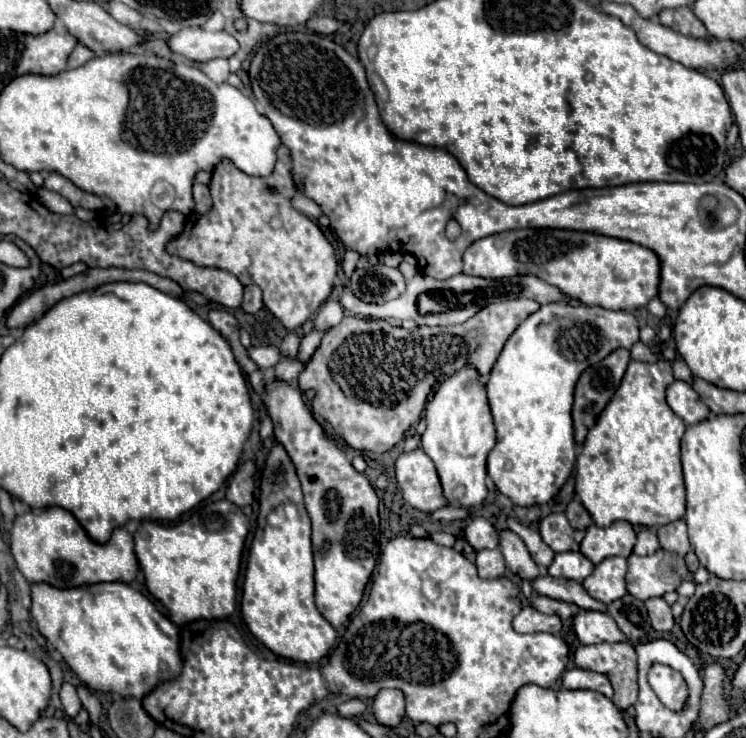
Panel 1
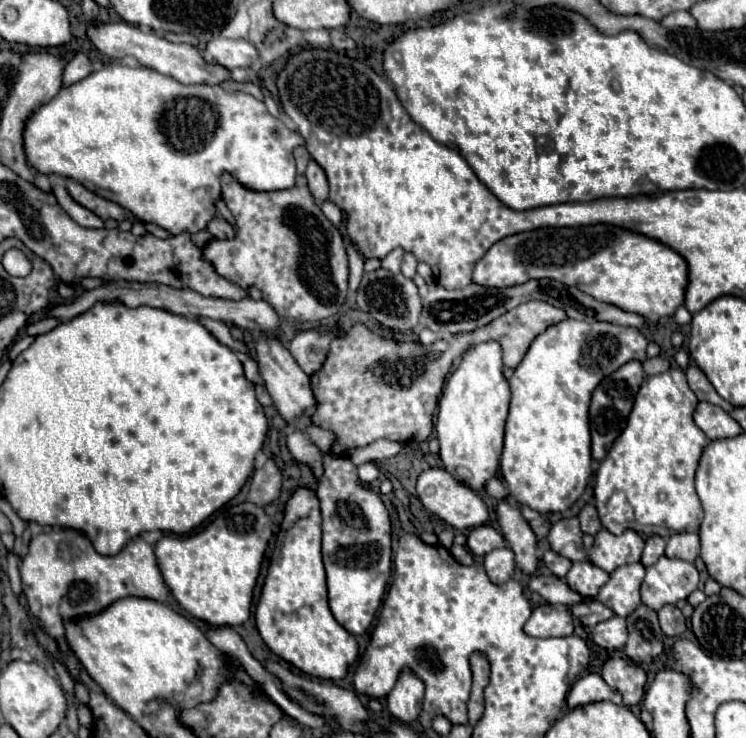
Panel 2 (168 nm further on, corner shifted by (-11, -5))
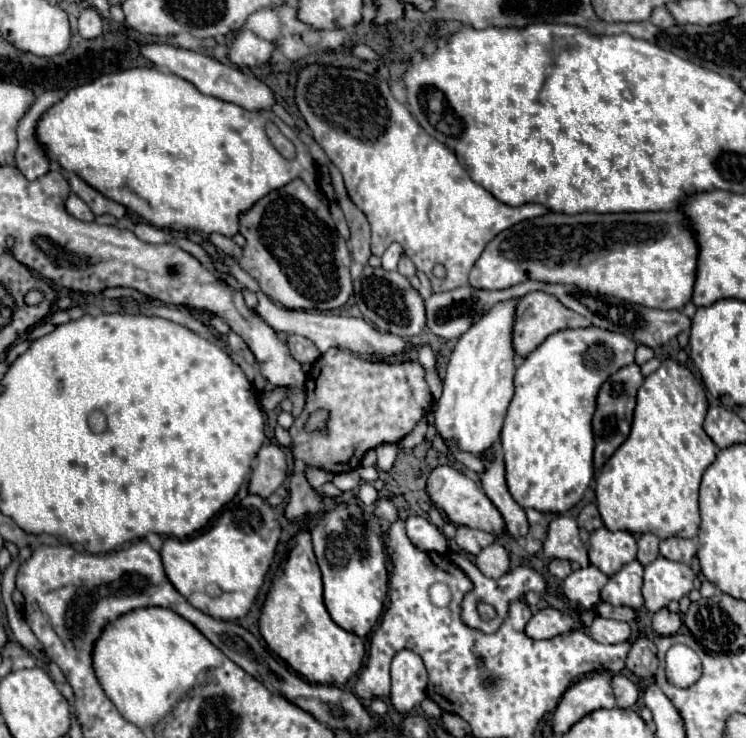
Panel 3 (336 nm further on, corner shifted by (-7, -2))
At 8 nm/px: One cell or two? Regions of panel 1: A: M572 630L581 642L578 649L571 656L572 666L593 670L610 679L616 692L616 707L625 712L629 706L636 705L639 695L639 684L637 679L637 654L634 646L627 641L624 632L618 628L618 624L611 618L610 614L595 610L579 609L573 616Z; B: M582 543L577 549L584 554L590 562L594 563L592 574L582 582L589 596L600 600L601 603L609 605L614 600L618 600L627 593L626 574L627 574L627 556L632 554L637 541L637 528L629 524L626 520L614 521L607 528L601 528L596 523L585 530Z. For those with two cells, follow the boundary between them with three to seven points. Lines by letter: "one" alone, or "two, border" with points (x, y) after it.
A: two, border (626, 641), (599, 641), (597, 643), (581, 645)
B: two, border (626, 558), (621, 555), (609, 555), (594, 565)

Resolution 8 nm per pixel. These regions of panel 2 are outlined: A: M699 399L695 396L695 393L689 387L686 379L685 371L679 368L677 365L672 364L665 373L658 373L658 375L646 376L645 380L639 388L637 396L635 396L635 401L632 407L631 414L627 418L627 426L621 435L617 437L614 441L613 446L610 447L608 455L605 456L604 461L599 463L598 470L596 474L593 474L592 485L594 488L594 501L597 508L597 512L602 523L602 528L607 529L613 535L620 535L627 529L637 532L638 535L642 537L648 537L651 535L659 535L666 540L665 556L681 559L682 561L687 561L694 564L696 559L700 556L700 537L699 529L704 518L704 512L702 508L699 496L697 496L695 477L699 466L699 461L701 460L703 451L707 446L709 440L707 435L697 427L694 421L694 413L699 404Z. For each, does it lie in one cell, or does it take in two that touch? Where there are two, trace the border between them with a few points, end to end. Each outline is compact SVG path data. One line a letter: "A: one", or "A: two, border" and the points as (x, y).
A: two, border (697, 533), (687, 531), (675, 532), (666, 540)

